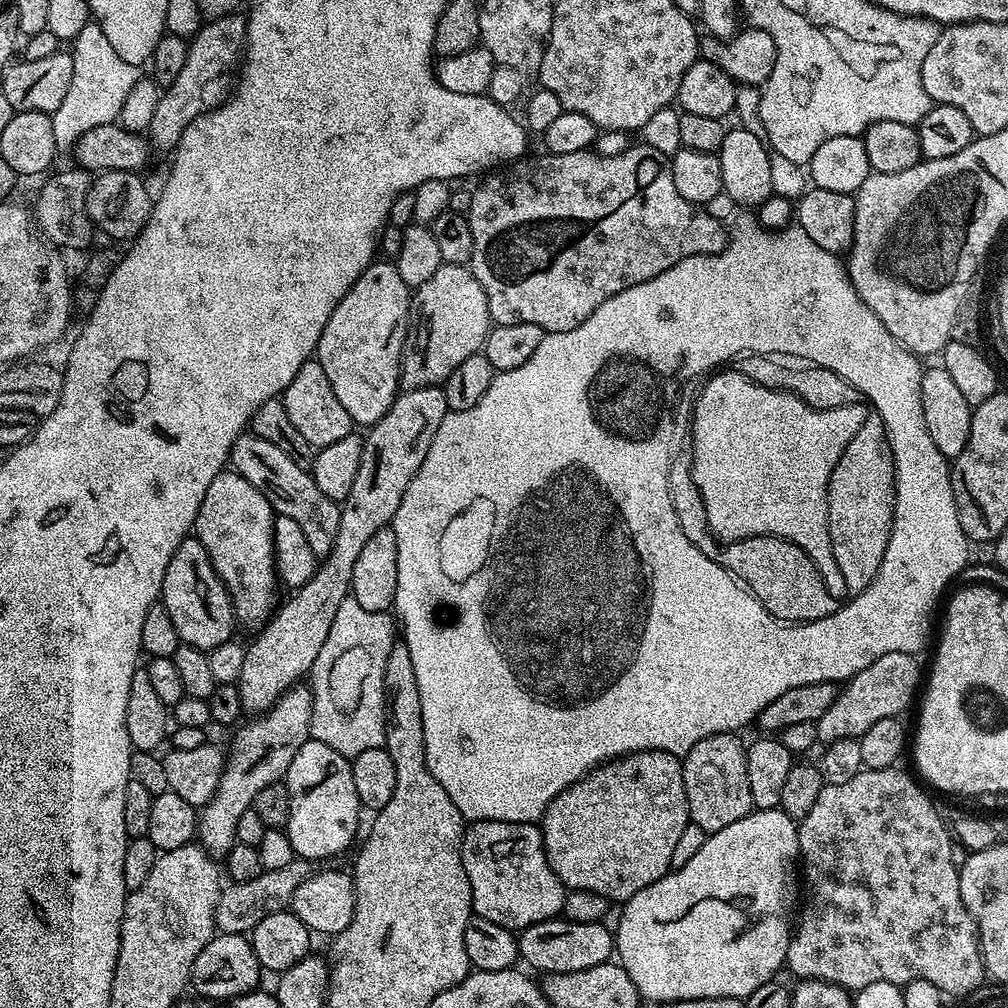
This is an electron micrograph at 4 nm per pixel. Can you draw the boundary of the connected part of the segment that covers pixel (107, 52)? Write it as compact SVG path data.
M90 22L71 41L70 51L74 62L74 74L70 78L70 90L66 90L66 98L62 98L62 106L51 113L54 122L54 142L57 149L68 150L78 137L86 134L86 130L94 130L94 126L111 124L119 117L122 102L130 94L130 90L142 78L139 67L130 62L122 62L114 46L106 42L106 34L102 34L100 25Z

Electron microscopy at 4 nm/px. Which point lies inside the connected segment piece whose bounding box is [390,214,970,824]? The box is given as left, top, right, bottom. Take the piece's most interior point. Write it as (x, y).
(557, 617)

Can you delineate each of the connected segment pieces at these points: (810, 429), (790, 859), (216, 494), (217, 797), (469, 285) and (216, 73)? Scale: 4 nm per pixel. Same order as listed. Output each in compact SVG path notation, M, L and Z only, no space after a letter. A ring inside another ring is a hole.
M728 370L717 371L704 381L695 397L690 421L692 477L698 494L702 494L710 530L728 546L735 545L735 540L743 542L755 536L776 536L796 544L817 568L829 596L843 601L849 593L830 538L828 483L850 440L864 427L869 409L860 402L837 408L811 408L789 392L762 386L735 370L724 371Z
M766 808L753 810L747 816L730 822L730 826L719 828L709 835L708 840L686 862L686 866L670 870L658 882L646 886L646 890L638 890L629 900L623 901L620 912L620 921L614 924L614 952L618 962L630 974L634 986L640 992L645 1001L665 1000L709 1000L710 998L722 998L731 996L733 998L747 998L758 990L767 980L777 975L779 968L785 967L788 958L788 941L790 939L790 920L784 917L784 899L787 896L797 895L798 892L798 857L800 854L800 843L798 842L798 824L782 812L780 808Z
M235 470L216 475L196 515L194 535L202 542L206 554L210 554L210 562L232 599L232 610L241 625L267 624L278 604L276 551L272 541L275 521L268 499Z
M293 686L268 709L267 712L257 715L256 720L253 724L248 724L236 737L232 740L232 745L227 745L226 748L226 759L224 761L224 769L222 770L222 776L218 782L218 788L214 790L214 794L210 798L210 802L205 804L203 808L199 809L198 812L198 843L209 856L213 858L224 858L227 857L228 851L231 850L236 843L236 831L238 830L238 818L242 818L242 814L246 814L246 810L251 808L254 802L254 794L258 794L258 790L264 789L266 786L270 786L275 782L275 780L284 780L288 775L288 767L290 762L294 762L294 754L298 754L298 750L302 750L302 746L310 738L310 733L312 730L312 690L308 686Z
M462 264L442 265L428 281L422 282L422 286L415 289L410 300L408 337L404 339L404 356L400 359L401 389L409 392L443 385L444 380L450 378L450 374L454 374L454 366L466 362L466 358L477 355L483 349L489 327L486 294L478 278L472 273L471 267Z
M223 16L201 23L196 35L188 41L186 63L182 65L178 78L174 78L174 82L161 91L158 106L154 106L154 118L150 118L146 140L153 153L171 154L176 151L186 126L190 126L190 122L194 122L205 111L204 87L211 80L218 79L232 63L237 63L246 39L246 24L243 19L236 19L240 18Z

